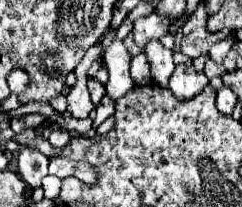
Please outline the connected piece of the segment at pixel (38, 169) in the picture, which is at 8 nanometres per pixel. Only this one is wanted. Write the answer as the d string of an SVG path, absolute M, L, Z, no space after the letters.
M30 147L18 151L18 173L26 185L40 187L42 179L48 175L48 157Z

